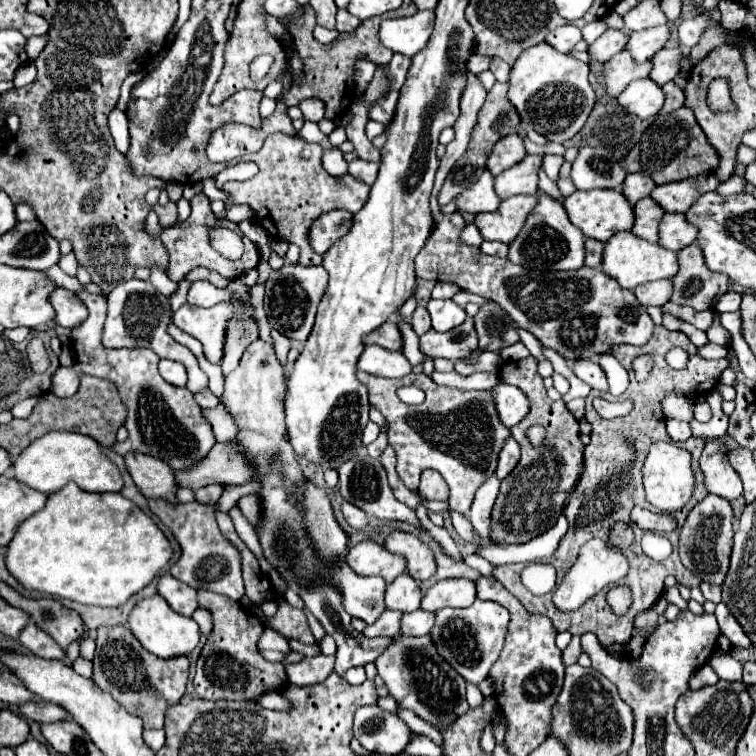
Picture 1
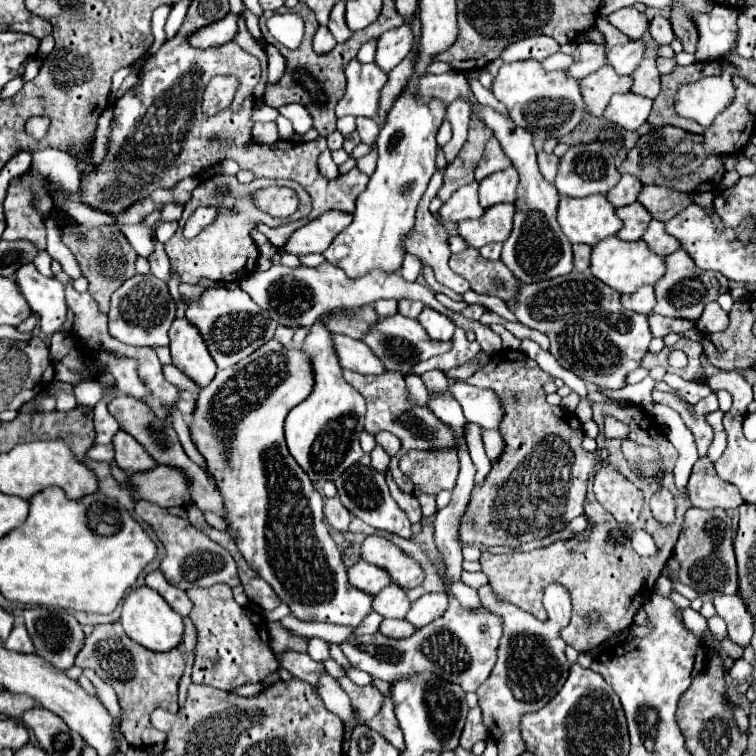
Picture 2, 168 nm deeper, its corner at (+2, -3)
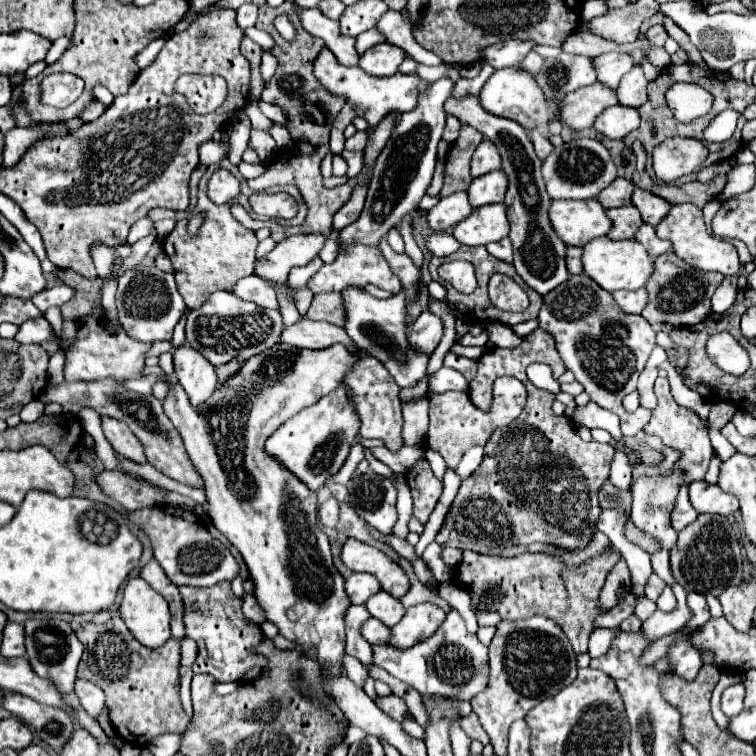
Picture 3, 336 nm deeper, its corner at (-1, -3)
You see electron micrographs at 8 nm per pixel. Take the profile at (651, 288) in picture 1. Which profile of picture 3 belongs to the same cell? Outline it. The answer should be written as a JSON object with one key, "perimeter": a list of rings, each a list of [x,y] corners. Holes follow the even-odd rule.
{"perimeter":[[[644,287],[636,291],[616,291],[612,293],[612,297],[624,313],[642,313],[644,305],[648,303],[648,293]]]}

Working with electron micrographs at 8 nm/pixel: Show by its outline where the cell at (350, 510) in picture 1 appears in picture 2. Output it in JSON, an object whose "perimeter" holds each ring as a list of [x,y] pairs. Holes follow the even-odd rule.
{"perimeter":[[[333,497],[333,499],[325,501],[325,517],[327,517],[329,525],[335,527],[337,531],[347,531],[349,529],[351,513],[341,505],[339,497]]]}

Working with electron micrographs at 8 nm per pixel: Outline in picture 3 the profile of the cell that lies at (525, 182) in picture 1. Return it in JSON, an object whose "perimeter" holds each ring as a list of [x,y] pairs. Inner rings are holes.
{"perimeter":[[[490,171],[484,177],[472,179],[472,185],[468,189],[468,201],[472,203],[472,207],[502,203],[506,189],[508,189],[508,179],[504,171]]]}

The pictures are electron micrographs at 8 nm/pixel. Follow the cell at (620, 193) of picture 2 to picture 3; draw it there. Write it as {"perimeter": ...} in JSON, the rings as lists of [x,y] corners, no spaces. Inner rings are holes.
{"perimeter":[[[614,179],[604,191],[600,191],[600,195],[596,197],[606,209],[608,207],[620,207],[620,205],[628,205],[630,197],[634,191],[634,183],[628,179]]]}

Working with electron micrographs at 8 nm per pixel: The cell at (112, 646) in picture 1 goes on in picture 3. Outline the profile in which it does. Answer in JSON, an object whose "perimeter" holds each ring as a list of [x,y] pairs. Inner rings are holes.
{"perimeter":[[[114,615],[102,625],[86,623],[76,631],[76,637],[84,645],[78,677],[98,685],[106,693],[110,721],[122,739],[144,747],[156,735],[186,731],[190,717],[184,713],[178,699],[180,641],[170,637],[156,649],[144,647],[132,637],[120,615]]]}

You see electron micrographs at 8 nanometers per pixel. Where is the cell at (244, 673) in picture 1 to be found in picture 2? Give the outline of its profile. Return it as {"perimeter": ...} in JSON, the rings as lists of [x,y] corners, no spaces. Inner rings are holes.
{"perimeter":[[[213,585],[209,589],[187,589],[193,601],[191,619],[199,631],[199,643],[195,647],[193,683],[213,685],[215,689],[233,691],[241,685],[263,683],[271,671],[277,669],[277,661],[269,647],[267,619],[249,609],[237,605],[227,585]]]}

